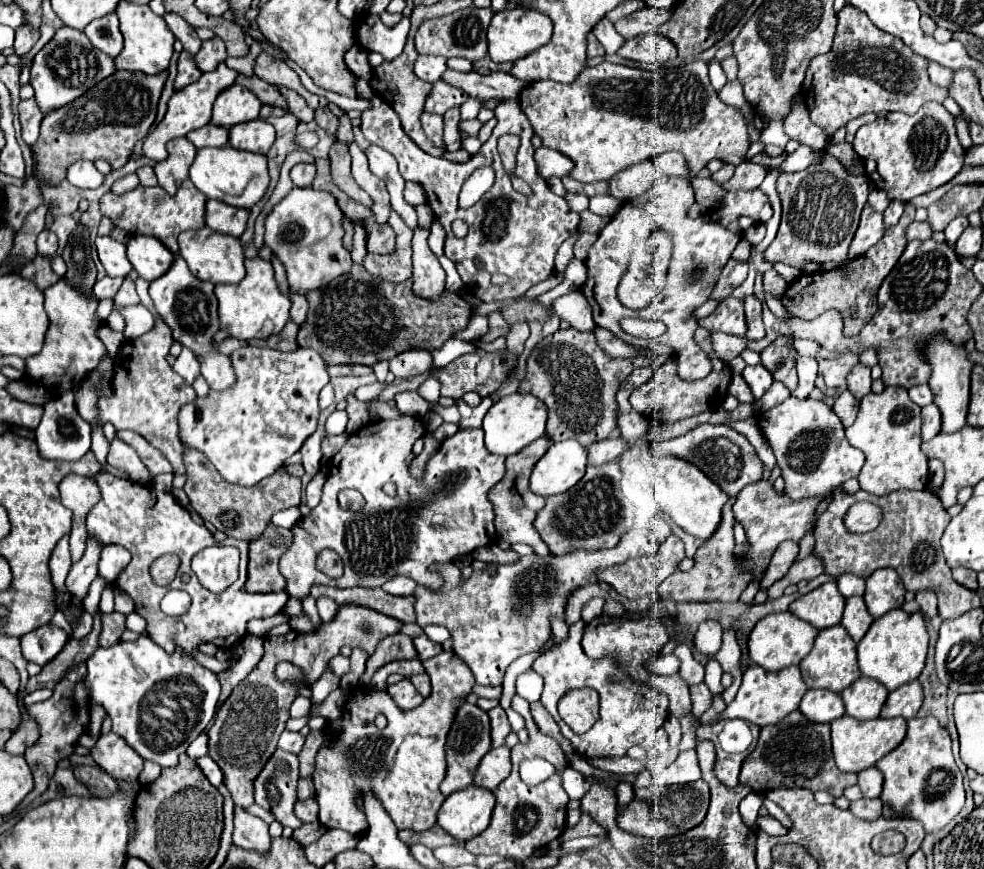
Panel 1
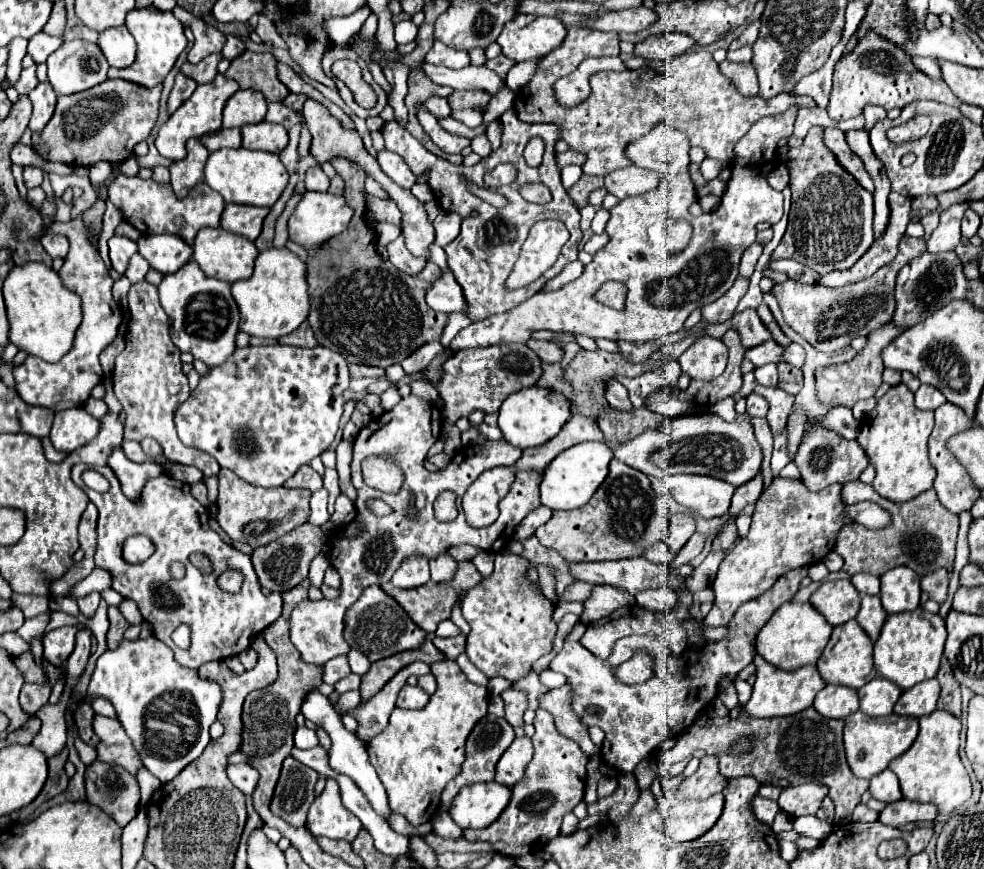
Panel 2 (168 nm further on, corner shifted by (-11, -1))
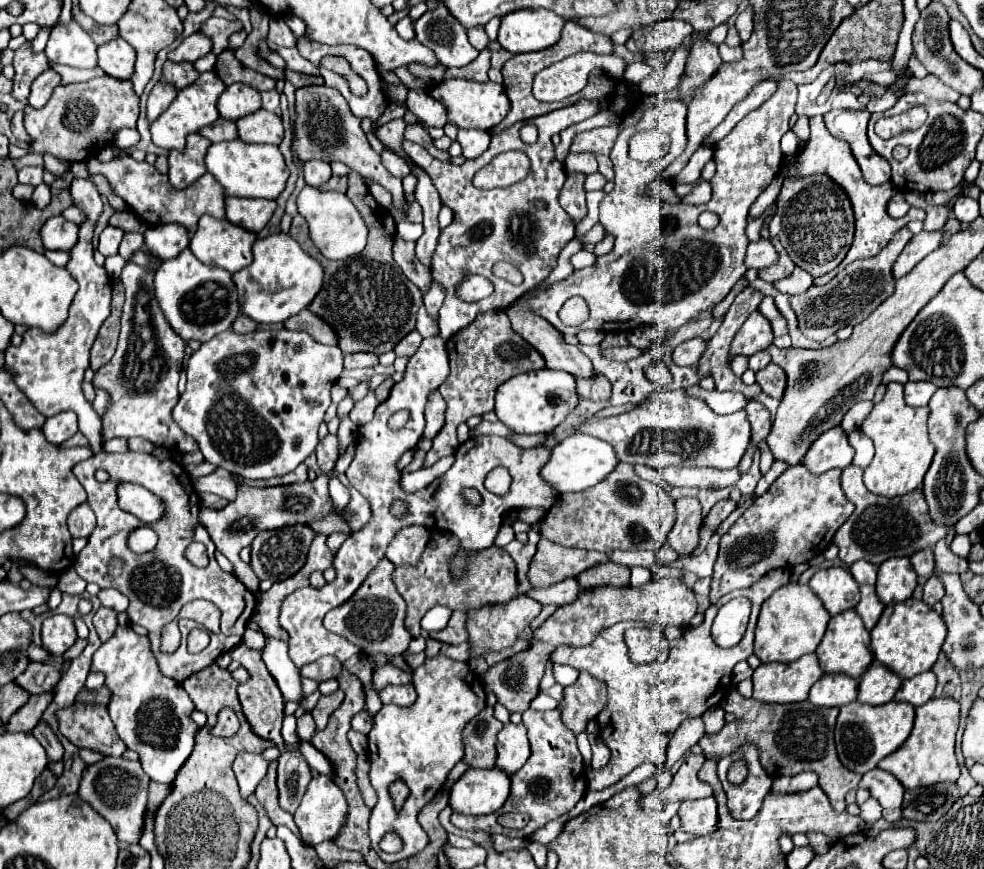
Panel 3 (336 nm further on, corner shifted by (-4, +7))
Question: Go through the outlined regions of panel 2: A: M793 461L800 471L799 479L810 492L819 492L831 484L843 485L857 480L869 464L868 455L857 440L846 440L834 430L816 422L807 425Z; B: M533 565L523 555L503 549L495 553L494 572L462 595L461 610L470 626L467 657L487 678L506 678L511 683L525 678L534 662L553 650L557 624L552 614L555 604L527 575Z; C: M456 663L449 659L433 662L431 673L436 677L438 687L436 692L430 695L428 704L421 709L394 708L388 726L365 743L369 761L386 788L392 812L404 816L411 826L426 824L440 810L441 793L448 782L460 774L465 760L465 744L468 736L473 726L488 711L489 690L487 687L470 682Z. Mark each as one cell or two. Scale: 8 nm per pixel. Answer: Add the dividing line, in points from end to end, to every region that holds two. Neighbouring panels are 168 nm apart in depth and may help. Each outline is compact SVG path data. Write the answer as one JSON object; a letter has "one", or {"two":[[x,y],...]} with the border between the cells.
{"A":"one","B":"one","C":"one"}

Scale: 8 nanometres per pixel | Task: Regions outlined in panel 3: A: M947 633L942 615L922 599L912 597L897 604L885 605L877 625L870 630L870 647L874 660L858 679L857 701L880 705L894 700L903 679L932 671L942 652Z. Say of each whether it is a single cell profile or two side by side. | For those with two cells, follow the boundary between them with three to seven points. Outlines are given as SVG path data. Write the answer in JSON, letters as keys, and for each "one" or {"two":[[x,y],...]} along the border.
{"A":{"two":[[874,659],[876,658],[886,665],[902,679]]}}

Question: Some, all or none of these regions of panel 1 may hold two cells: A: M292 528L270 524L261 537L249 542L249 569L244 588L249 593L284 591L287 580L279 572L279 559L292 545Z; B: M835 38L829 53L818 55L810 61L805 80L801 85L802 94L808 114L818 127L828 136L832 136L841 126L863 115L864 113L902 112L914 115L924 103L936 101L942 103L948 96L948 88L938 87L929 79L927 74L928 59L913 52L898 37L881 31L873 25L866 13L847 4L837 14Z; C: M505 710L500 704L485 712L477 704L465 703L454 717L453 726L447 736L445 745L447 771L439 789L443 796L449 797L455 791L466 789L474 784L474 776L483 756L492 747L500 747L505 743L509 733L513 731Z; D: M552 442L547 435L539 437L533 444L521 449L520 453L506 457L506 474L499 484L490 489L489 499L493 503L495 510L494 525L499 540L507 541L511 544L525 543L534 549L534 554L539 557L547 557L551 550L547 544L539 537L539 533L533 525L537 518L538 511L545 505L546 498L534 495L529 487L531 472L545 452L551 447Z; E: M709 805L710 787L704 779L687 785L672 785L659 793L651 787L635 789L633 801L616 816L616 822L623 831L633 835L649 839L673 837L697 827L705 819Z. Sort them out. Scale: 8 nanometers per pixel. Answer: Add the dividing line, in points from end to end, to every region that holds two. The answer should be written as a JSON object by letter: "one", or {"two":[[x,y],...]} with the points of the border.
{"A":"one","B":"one","C":{"two":[[488,712],[491,729],[492,746]]},"D":"one","E":"one"}

